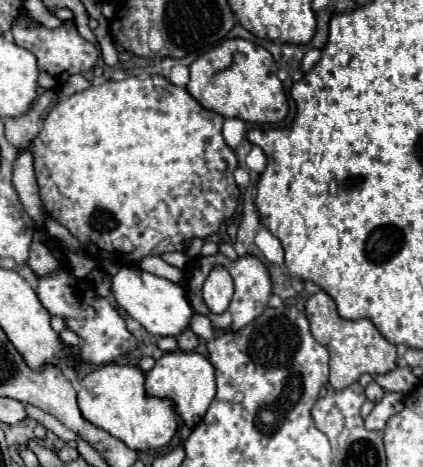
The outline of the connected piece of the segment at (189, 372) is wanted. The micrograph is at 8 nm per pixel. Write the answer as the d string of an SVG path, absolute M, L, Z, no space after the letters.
M183 350L165 352L155 362L155 366L145 374L145 390L147 396L171 400L175 412L183 418L183 422L189 428L193 428L203 418L211 400L215 398L215 368L205 356L197 352L183 352Z

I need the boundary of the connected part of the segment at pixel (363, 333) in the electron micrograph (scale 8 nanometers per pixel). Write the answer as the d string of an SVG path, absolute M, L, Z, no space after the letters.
M323 290L313 294L307 300L305 314L307 314L307 320L311 324L313 338L331 352L329 384L335 390L341 390L341 388L357 382L359 376L365 372L375 376L375 374L387 374L389 370L395 368L395 360L397 360L395 346L389 344L381 336L381 332L375 328L375 324L371 320L345 320L345 318L341 318L337 314L335 302Z

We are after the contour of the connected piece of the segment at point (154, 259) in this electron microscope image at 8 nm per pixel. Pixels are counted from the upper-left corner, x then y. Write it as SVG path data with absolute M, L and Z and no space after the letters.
M147 256L147 258L143 258L143 260L139 262L139 268L145 270L145 272L149 272L149 274L167 278L167 280L171 280L171 282L175 282L175 284L179 284L179 282L183 280L183 272L181 272L179 268L163 262L163 258L159 258L159 256Z

